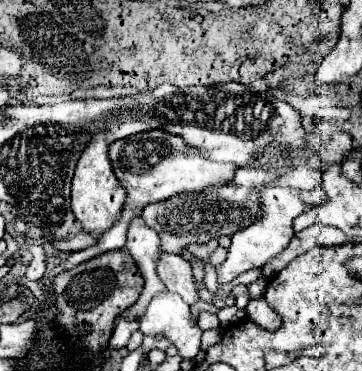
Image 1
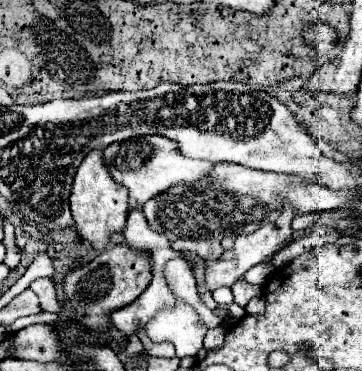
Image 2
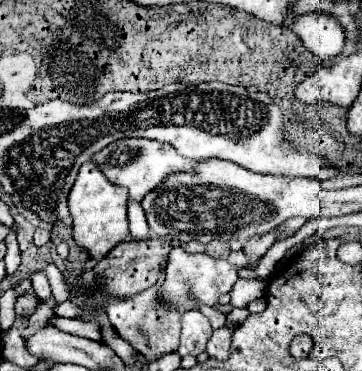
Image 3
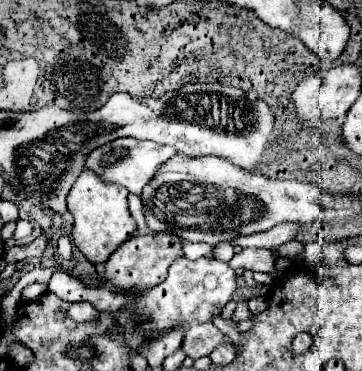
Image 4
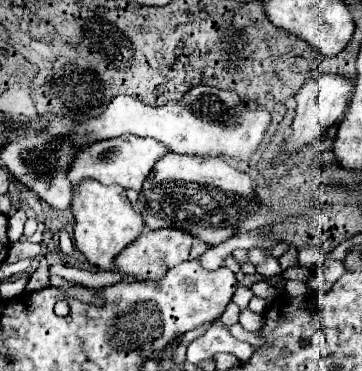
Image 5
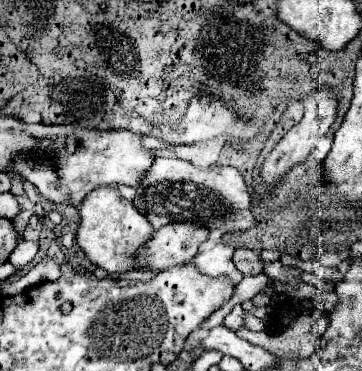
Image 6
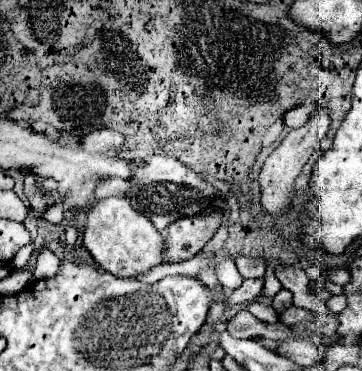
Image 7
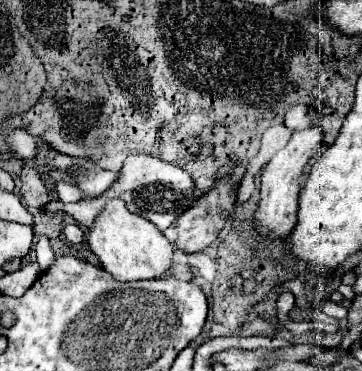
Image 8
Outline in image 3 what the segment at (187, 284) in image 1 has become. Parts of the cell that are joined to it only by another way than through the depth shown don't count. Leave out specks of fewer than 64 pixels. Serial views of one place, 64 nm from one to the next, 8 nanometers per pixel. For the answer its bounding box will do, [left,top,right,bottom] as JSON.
[202,306,226,328]

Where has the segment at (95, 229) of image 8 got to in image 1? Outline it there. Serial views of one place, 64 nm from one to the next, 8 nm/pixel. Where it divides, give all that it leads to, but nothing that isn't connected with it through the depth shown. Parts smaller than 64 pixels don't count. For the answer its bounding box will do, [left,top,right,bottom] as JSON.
[72,132,126,240]

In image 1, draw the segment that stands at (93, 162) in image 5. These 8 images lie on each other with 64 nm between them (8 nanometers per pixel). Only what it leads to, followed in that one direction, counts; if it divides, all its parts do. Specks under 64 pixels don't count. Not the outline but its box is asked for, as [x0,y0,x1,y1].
[67,130,238,268]

